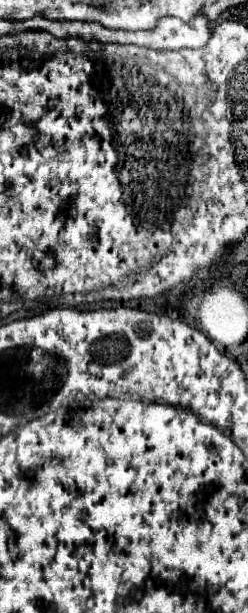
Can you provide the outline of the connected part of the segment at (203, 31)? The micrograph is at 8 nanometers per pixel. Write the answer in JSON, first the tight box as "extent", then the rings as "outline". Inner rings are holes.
{"extent":[84,16,210,50],"outline":[[[166,16],[158,22],[158,26],[154,30],[148,30],[148,32],[106,30],[100,24],[84,22],[84,40],[86,42],[96,40],[96,42],[102,42],[102,44],[136,44],[136,46],[146,46],[146,48],[152,48],[152,50],[180,50],[180,48],[200,48],[208,42],[208,38],[210,38],[210,26],[208,26],[208,20],[204,16],[202,18],[196,16],[190,22]]]}

